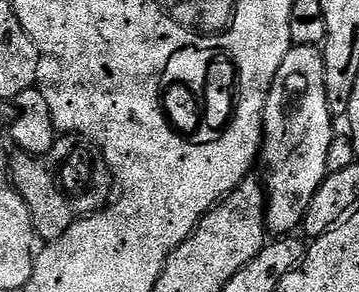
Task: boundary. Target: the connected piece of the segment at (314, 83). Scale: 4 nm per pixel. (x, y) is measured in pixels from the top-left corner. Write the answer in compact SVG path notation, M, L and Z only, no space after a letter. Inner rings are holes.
M292 46L285 60L281 60L281 68L277 68L277 76L269 88L263 109L261 166L263 162L267 169L267 229L272 235L287 236L302 227L305 212L317 188L328 175L329 144L337 137L337 130L331 127L331 118L333 112L327 103L322 53L313 46Z

